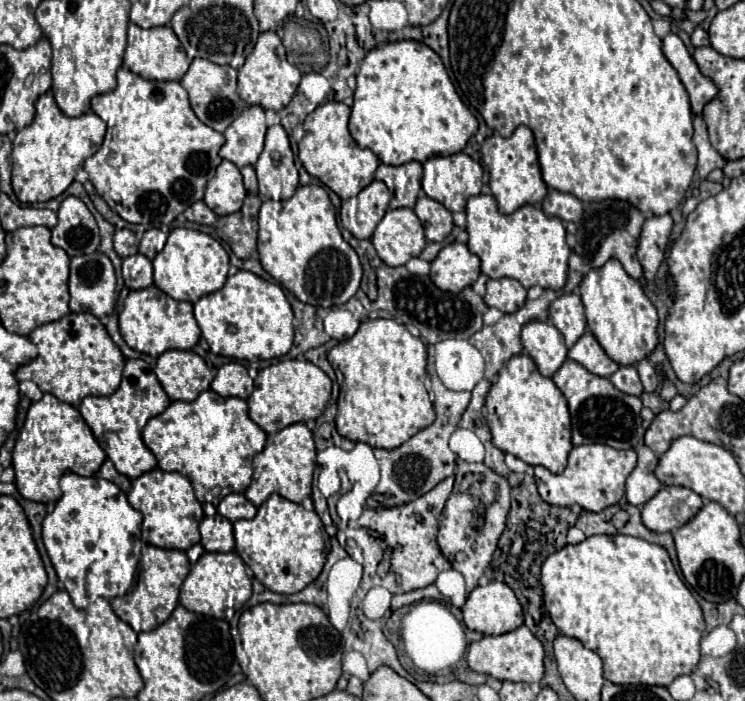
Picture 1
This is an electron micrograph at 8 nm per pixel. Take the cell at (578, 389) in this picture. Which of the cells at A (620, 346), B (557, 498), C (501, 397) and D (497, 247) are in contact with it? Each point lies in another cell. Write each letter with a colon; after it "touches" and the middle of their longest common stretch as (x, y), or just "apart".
A: apart
B: touches (604, 446)
C: touches (567, 407)
D: apart

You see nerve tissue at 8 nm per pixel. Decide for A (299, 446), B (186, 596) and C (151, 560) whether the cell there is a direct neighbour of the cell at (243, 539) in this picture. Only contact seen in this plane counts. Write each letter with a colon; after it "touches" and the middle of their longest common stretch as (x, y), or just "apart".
A: touches (281, 497)
B: touches (244, 563)
C: apart

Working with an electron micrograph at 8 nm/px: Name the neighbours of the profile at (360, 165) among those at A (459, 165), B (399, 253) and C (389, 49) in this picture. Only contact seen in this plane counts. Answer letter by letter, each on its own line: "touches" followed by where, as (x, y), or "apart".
A: apart
B: apart
C: touches (356, 141)

